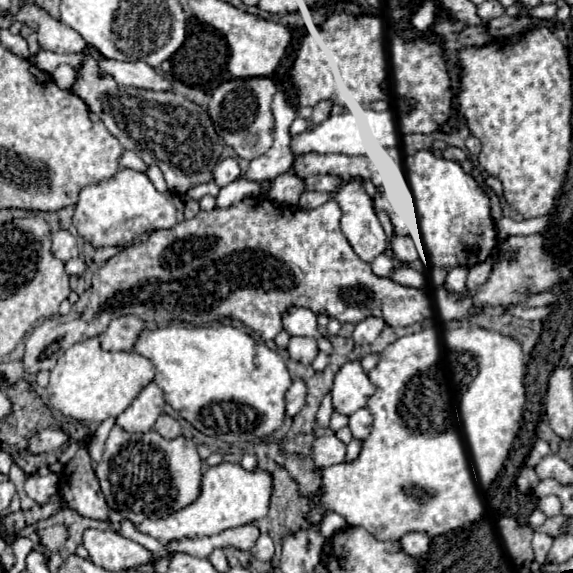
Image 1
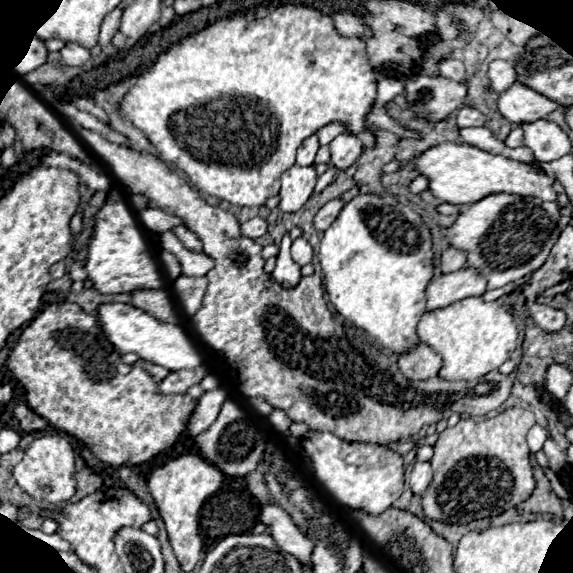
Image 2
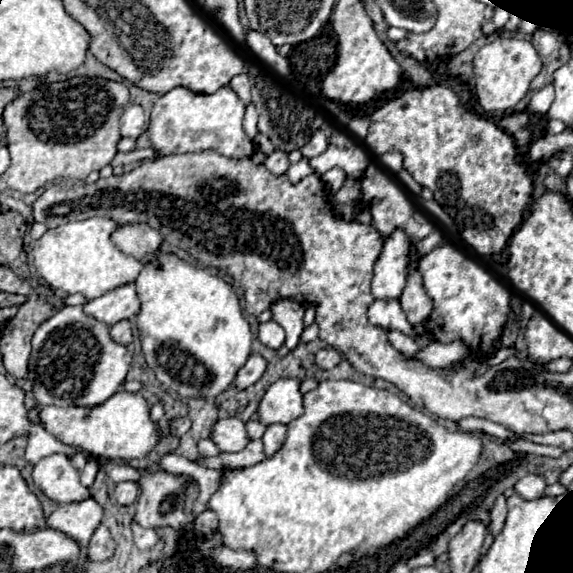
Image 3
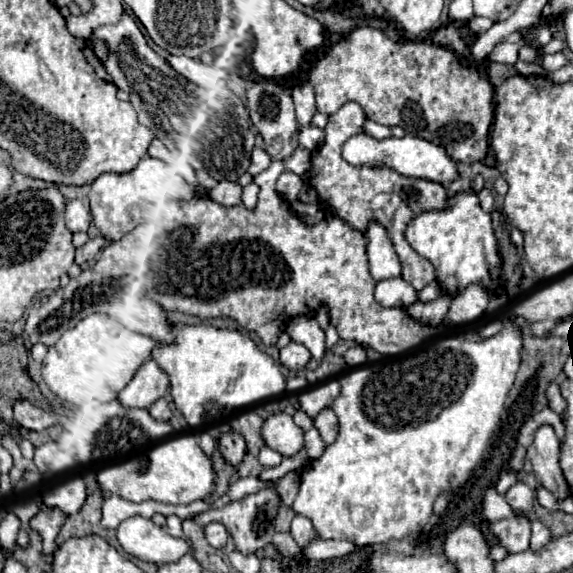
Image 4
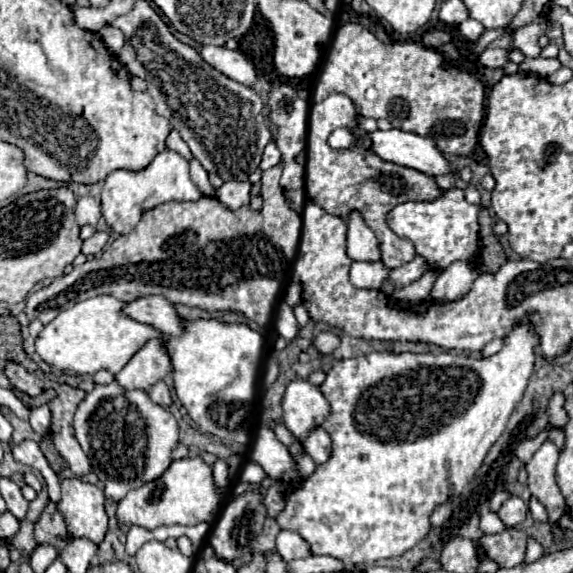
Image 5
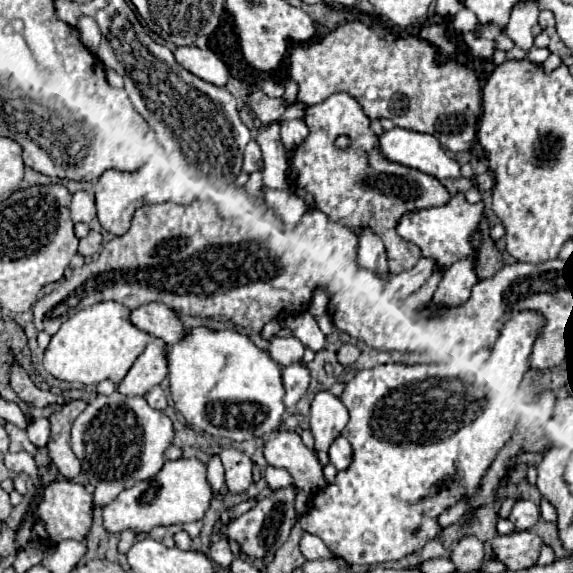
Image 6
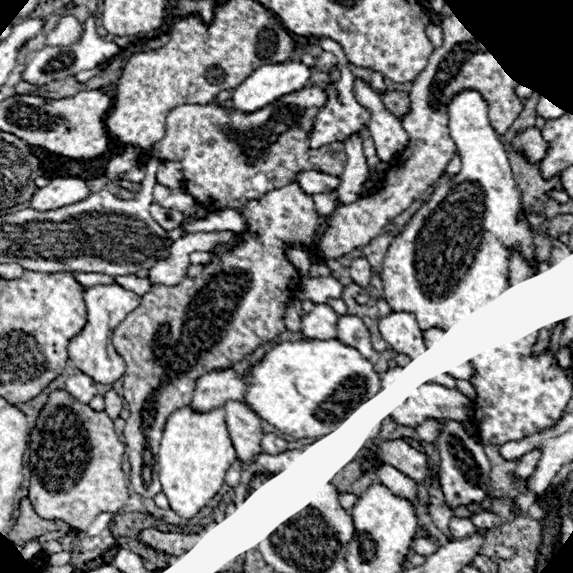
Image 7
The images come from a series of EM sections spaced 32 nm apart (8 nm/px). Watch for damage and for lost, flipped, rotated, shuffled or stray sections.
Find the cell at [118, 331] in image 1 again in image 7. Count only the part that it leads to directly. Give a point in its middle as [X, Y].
[212, 390]

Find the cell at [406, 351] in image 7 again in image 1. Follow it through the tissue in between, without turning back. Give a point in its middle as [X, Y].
[352, 391]

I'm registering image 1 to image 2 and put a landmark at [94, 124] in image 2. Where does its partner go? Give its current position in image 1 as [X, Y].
[530, 304]

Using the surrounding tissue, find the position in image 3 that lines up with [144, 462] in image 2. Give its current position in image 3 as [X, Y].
[405, 92]

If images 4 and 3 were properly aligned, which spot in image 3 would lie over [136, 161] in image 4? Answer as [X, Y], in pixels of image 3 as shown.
[215, 90]

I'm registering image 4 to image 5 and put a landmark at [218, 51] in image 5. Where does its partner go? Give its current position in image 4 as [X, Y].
[193, 64]

